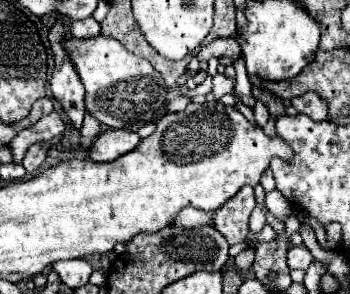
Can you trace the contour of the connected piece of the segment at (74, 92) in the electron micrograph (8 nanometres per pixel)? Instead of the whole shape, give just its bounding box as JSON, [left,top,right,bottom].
[50,24,84,130]

